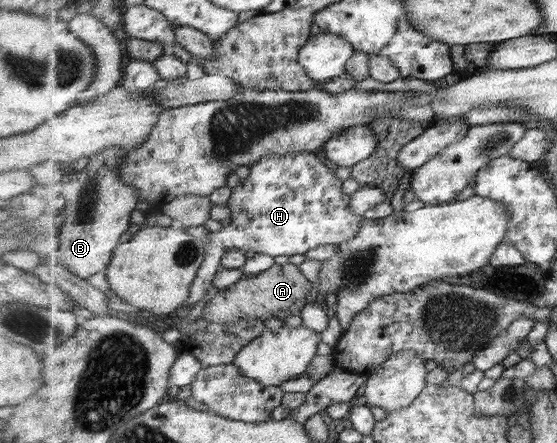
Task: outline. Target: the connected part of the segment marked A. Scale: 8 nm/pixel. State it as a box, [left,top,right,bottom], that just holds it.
[202,263,314,323]

